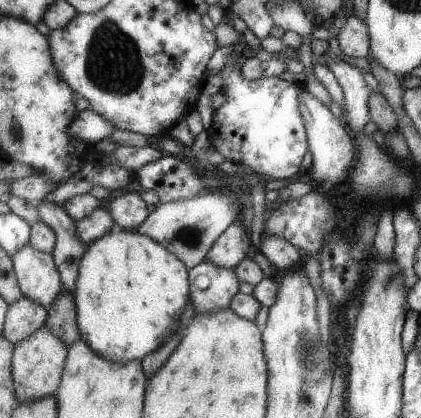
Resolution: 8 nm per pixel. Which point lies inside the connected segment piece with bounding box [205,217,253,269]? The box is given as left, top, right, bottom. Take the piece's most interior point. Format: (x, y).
(231, 247)

